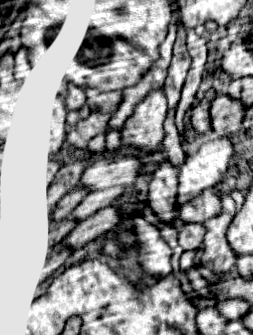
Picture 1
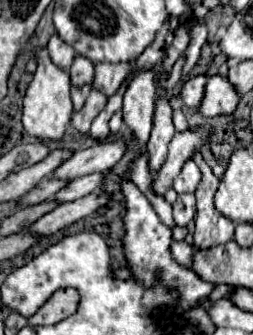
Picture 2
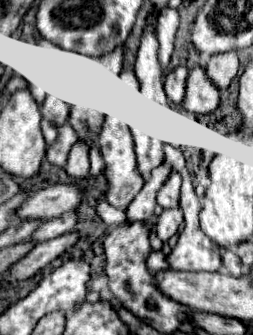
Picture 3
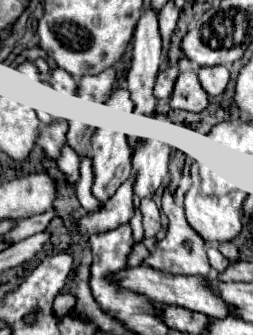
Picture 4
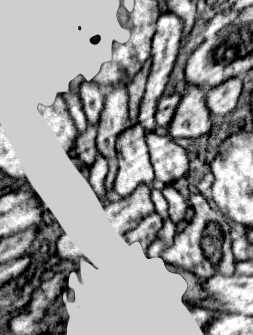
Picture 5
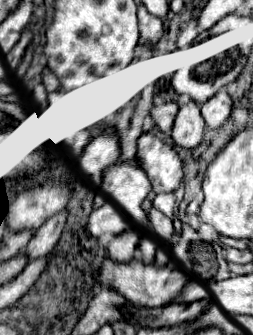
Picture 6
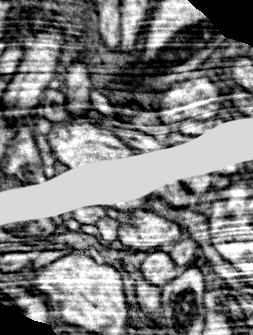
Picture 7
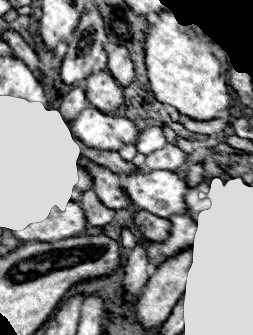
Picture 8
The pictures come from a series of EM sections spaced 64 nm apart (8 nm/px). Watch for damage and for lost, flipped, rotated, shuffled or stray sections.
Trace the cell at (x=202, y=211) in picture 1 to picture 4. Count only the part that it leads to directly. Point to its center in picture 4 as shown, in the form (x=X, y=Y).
(x=151, y=163)

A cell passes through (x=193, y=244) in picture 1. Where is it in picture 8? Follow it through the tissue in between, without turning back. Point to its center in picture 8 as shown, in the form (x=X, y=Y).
(x=172, y=157)

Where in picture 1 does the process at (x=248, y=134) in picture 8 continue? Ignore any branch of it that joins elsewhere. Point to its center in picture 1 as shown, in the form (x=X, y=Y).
(x=247, y=266)

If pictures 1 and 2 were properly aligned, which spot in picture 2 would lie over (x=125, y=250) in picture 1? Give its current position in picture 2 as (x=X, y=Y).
(x=123, y=230)

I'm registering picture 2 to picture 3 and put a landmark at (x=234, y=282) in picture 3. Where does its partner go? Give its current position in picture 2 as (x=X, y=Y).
(x=248, y=251)

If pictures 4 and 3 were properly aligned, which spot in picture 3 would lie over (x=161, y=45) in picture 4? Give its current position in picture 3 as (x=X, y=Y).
(x=161, y=41)

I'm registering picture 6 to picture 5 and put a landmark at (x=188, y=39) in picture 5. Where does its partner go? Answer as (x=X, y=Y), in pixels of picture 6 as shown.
(x=165, y=44)

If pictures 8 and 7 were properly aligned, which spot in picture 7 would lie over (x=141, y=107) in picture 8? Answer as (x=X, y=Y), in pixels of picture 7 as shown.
(x=128, y=260)

